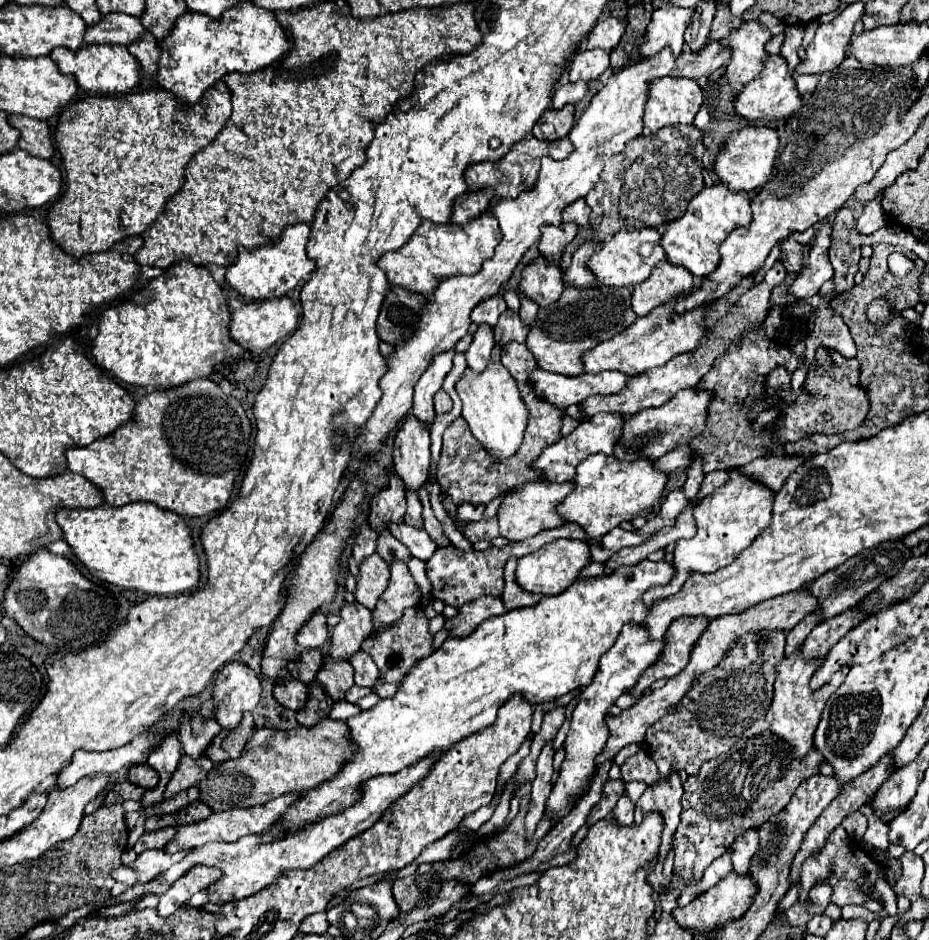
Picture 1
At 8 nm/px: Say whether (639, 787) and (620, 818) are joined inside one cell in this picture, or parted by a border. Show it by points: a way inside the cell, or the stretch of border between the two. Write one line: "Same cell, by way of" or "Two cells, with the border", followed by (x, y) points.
Two cells, with the border (624, 793), (629, 797), (629, 800), (631, 800), (631, 802), (635, 805)

